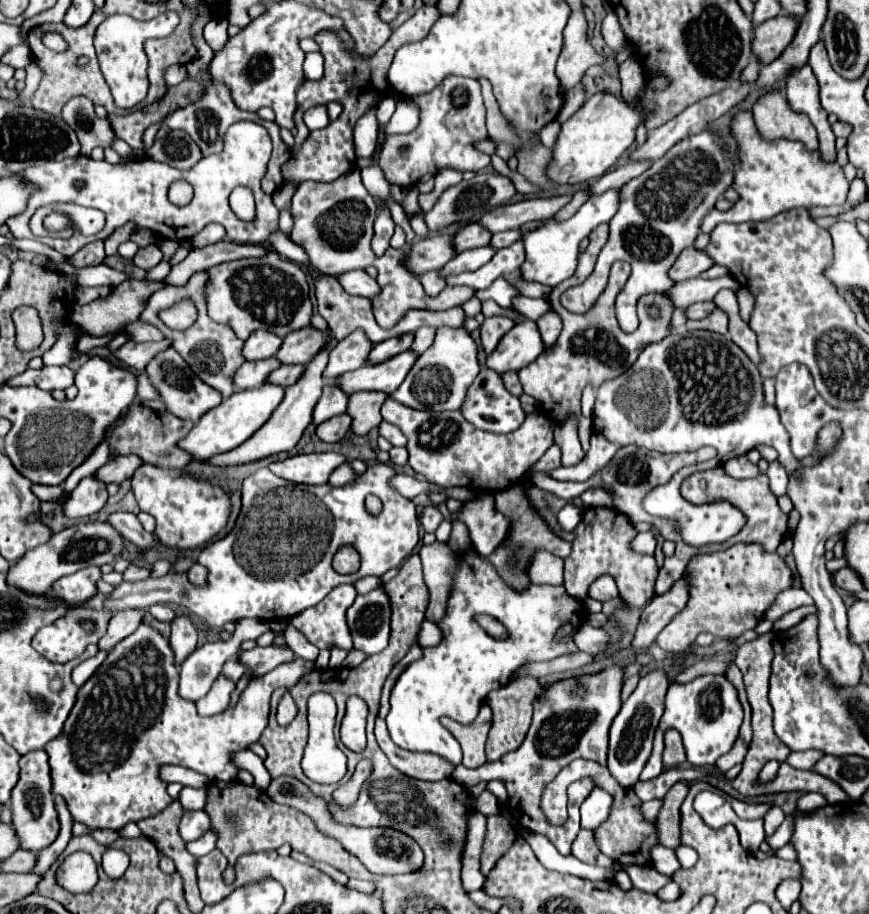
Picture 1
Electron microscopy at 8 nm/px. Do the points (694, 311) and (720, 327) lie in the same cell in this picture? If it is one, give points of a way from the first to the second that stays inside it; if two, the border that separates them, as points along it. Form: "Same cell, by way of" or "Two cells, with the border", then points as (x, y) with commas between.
Two cells, with the border (687, 320), (705, 319), (708, 315), (711, 315), (711, 312), (714, 312), (717, 308)

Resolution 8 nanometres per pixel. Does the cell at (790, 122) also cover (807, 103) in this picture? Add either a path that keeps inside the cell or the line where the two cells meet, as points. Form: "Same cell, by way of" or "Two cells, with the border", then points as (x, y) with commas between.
Two cells, with the border (785, 93), (792, 111), (807, 115), (812, 125), (814, 125), (819, 139), (818, 150)

